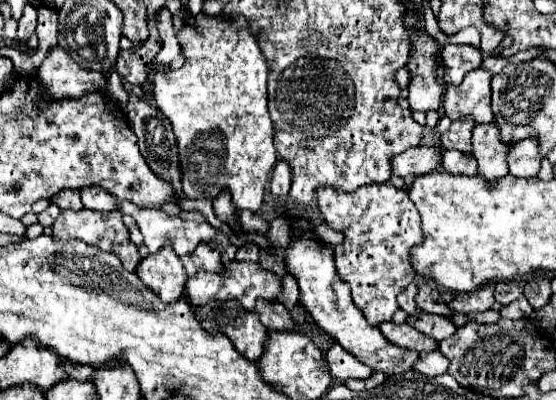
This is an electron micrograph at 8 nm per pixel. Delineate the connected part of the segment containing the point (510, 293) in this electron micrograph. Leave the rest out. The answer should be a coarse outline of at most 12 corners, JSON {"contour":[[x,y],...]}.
{"contour":[[496,283],[496,301],[512,303],[524,293],[524,283]]}

